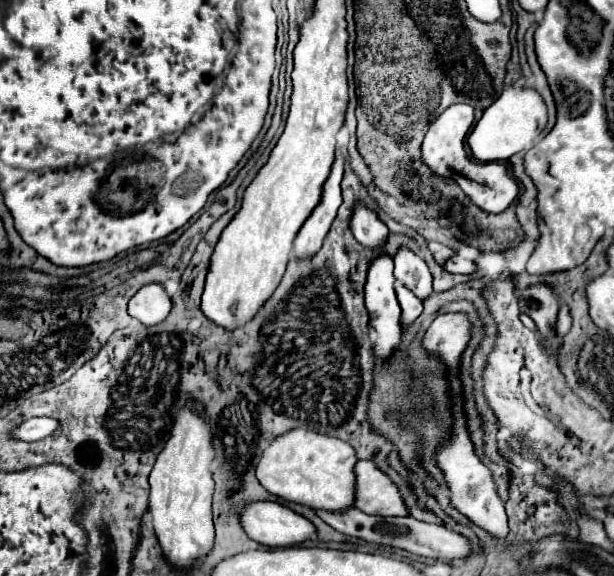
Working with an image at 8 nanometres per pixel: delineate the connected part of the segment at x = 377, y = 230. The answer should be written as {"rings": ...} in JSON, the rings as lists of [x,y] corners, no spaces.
{"rings":[[[357,203],[351,209],[349,229],[357,237],[357,241],[367,247],[383,247],[389,233],[387,225],[365,203]]]}

